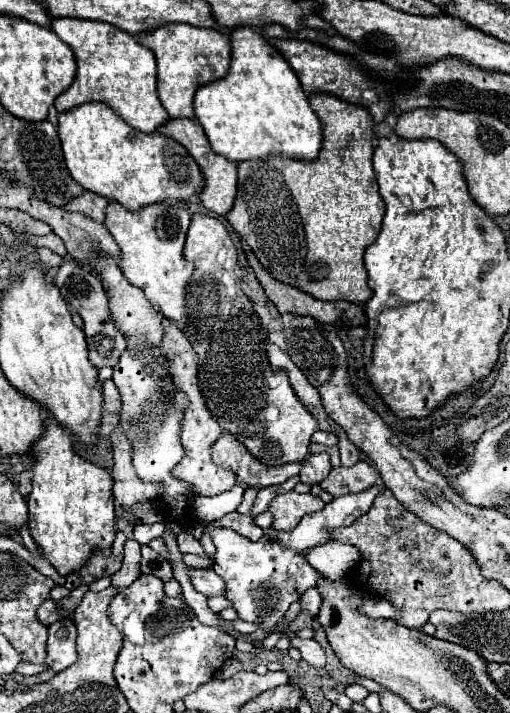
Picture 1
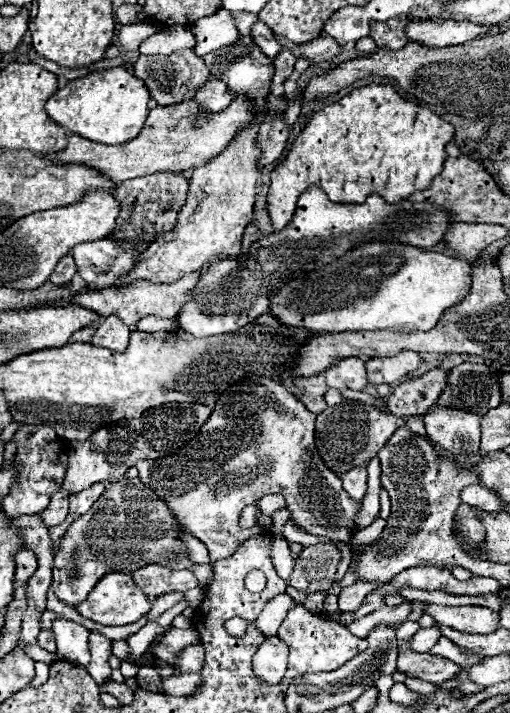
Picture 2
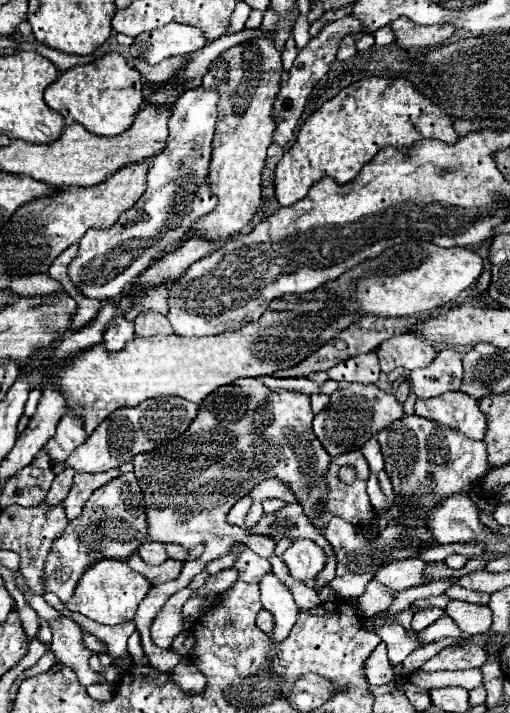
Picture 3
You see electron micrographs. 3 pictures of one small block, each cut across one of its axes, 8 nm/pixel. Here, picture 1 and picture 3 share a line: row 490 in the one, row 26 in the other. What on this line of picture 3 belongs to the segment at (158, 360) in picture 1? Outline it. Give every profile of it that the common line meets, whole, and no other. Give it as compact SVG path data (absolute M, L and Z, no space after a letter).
M168 24L134 38L130 52L134 58L144 62L162 62L172 56L184 56L206 46L206 36L196 26Z

